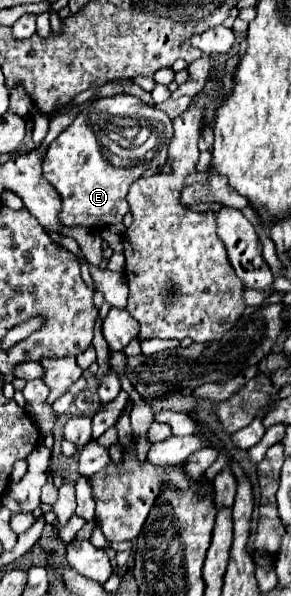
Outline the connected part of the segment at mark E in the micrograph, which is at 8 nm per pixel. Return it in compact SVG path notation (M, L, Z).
M116 94L112 98L100 98L94 108L84 108L76 120L52 142L44 158L44 178L64 196L64 208L60 220L68 226L108 226L122 222L122 216L130 210L126 194L146 170L166 164L164 152L172 140L172 120L166 112L142 104L136 96Z

